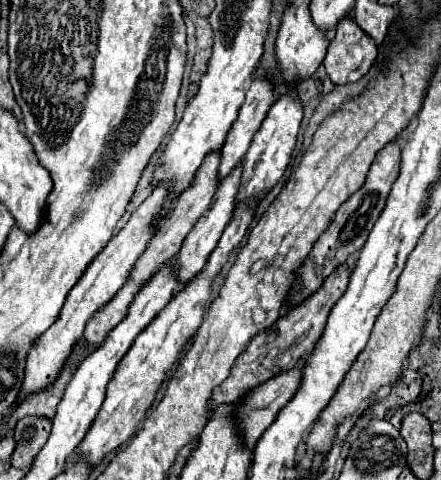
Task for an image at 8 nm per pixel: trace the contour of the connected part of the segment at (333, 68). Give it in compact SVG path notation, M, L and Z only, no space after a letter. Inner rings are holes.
M351 16L339 20L335 38L331 40L323 60L329 78L335 84L357 82L369 72L375 58L375 40L365 30L361 30L361 26Z

